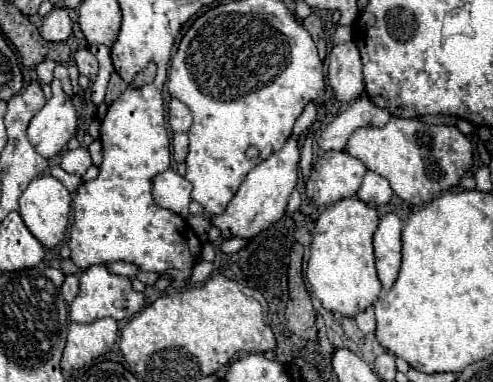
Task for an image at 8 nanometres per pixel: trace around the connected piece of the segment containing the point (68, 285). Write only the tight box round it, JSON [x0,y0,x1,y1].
[61,275,79,303]

